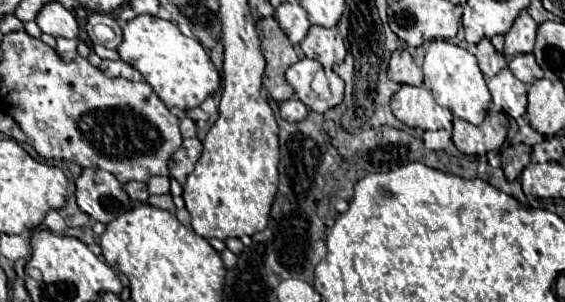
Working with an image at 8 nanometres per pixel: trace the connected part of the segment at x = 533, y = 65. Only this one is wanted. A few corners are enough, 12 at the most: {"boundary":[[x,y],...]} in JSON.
{"boundary":[[532,53],[514,57],[510,69],[532,85],[544,75]]}

